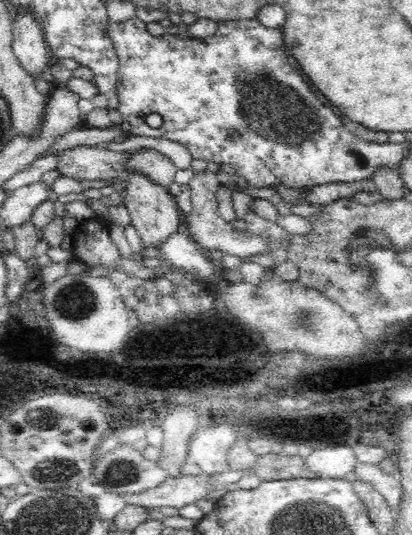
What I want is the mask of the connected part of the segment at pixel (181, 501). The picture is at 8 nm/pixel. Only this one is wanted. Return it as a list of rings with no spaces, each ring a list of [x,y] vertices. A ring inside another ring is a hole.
[[[184,475],[182,478],[167,478],[156,488],[139,494],[128,494],[125,502],[128,506],[144,506],[152,510],[161,507],[181,509],[201,499],[212,497],[208,491],[208,482],[212,475]]]

